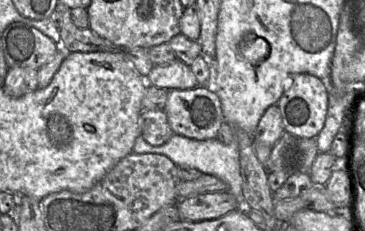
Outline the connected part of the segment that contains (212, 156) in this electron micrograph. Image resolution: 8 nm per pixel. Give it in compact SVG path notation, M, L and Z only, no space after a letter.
M174 133L163 145L152 146L140 135L135 140L132 152L135 154L153 153L165 155L177 167L195 168L203 174L213 175L226 184L227 191L237 199L240 206L245 206L245 198L242 191L243 180L240 172L239 147L235 139L230 144L225 145L217 138L201 141Z

